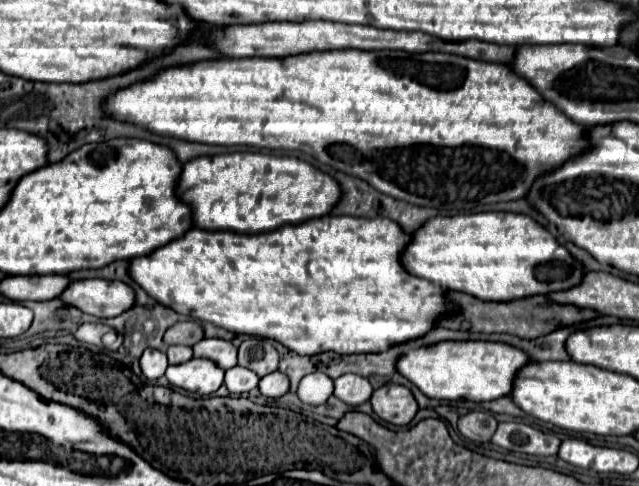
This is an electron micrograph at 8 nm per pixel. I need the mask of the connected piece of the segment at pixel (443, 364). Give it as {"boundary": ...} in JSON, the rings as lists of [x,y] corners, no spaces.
{"boundary":[[[439,342],[401,356],[397,370],[429,398],[489,402],[509,396],[517,368],[529,364],[529,360],[523,350],[503,342]]]}

